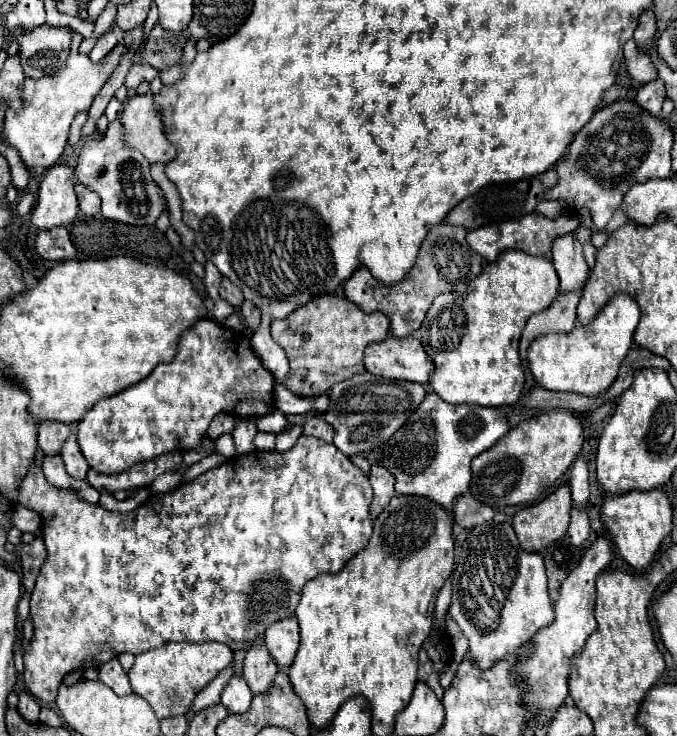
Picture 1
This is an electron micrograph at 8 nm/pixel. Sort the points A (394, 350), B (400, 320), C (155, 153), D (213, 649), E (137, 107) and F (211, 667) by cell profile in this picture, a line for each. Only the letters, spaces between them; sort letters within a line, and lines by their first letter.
A
B
C E
D F

